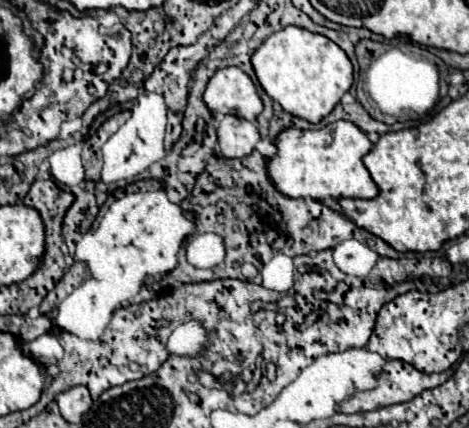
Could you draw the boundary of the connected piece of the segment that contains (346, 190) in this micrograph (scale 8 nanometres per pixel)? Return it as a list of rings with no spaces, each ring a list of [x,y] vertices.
[[[337,120],[333,124],[327,124],[325,128],[319,130],[299,130],[299,128],[285,128],[277,134],[275,142],[277,154],[267,160],[267,174],[273,182],[273,186],[289,196],[289,198],[313,198],[313,200],[323,200],[323,198],[375,198],[377,196],[377,186],[371,180],[367,168],[363,166],[361,158],[371,150],[371,142],[361,132],[353,122],[347,120]]]

